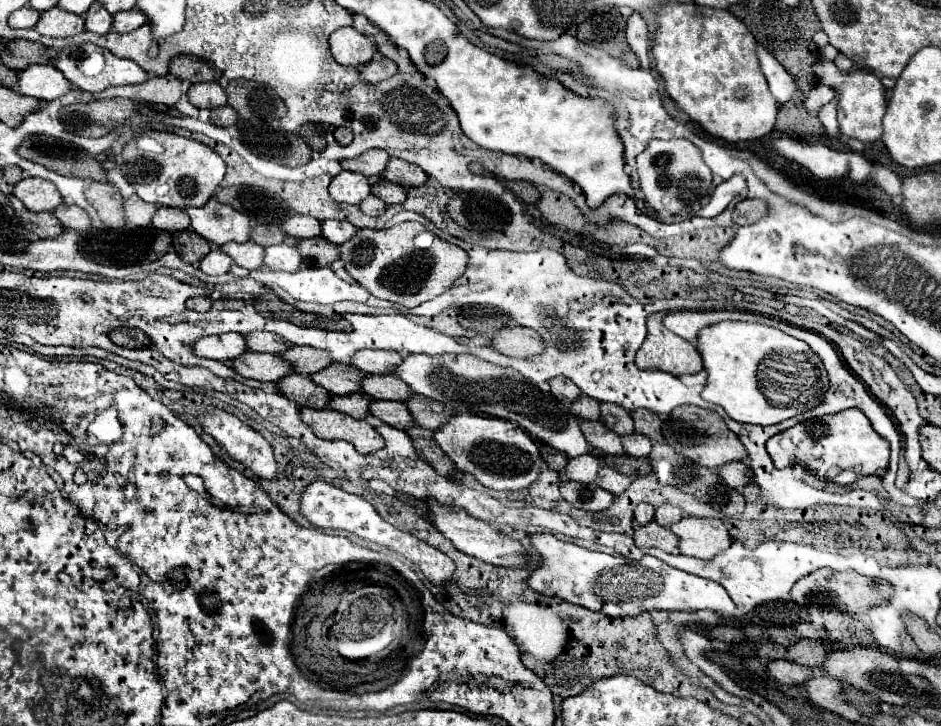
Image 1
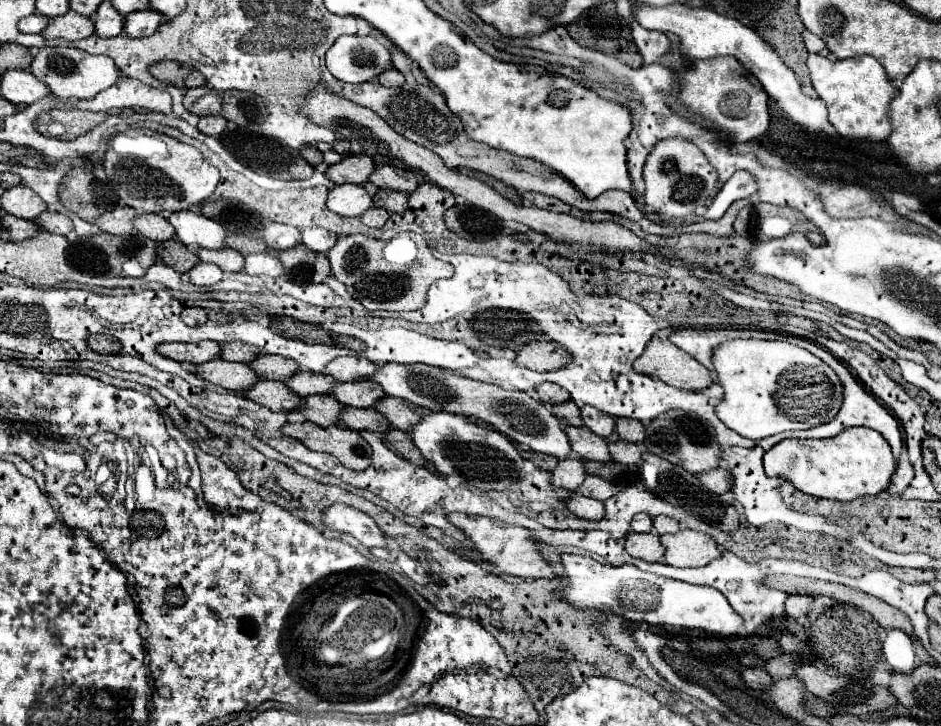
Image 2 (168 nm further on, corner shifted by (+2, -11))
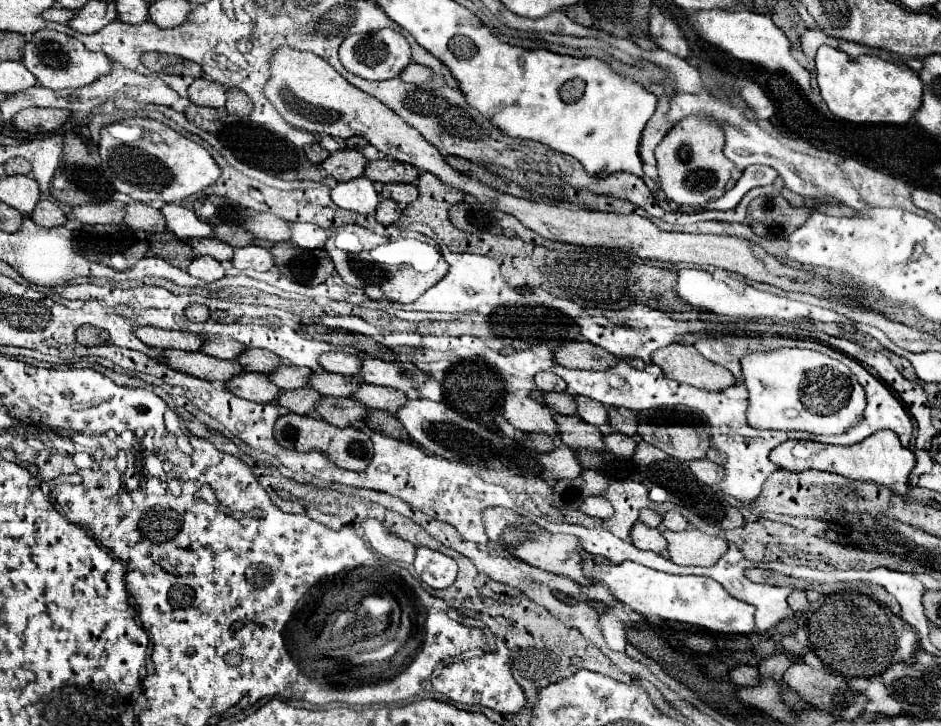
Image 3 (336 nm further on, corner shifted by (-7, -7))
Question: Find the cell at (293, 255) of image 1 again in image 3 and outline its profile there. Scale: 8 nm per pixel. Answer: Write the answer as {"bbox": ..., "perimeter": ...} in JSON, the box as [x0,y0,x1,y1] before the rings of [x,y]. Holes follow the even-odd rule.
{"bbox":[231,245,275,271],"perimeter":[[[255,245],[235,249],[231,263],[237,269],[255,269],[255,271],[269,271],[275,265],[269,249],[255,247]]]}

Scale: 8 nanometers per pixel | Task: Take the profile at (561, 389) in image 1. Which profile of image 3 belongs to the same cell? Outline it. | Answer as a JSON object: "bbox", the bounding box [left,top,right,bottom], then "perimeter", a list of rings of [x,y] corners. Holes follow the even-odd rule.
{"bbox":[535,371,565,393],"perimeter":[[[541,371],[535,375],[535,385],[539,391],[547,393],[547,391],[565,391],[565,383],[559,375],[551,373],[551,371]]]}

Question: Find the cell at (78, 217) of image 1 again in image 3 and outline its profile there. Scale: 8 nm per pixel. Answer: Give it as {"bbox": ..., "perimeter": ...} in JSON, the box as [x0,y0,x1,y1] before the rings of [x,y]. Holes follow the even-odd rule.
{"bbox":[31,199,67,227],"perimeter":[[[43,199],[43,201],[39,201],[39,205],[33,209],[31,221],[37,223],[37,225],[43,225],[43,227],[57,227],[57,225],[65,225],[67,215],[65,215],[65,211],[63,211],[55,201]]]}

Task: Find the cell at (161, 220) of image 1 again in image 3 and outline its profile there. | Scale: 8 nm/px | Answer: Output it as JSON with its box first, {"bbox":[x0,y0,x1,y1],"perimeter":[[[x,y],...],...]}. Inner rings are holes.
{"bbox":[123,201,165,233],"perimeter":[[[139,201],[125,205],[125,219],[123,221],[131,229],[139,229],[139,231],[147,231],[147,233],[165,231],[165,219],[163,219],[161,211],[149,207],[145,203],[139,203]]]}

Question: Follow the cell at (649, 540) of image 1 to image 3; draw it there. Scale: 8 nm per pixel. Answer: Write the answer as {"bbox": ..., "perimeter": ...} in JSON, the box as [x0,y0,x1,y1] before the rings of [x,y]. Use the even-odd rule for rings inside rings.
{"bbox":[631,521,667,553],"perimeter":[[[637,521],[631,529],[631,541],[633,545],[637,545],[639,549],[649,549],[655,553],[663,553],[667,547],[665,537],[661,535],[659,529],[651,529],[647,525],[643,525],[641,521]]]}

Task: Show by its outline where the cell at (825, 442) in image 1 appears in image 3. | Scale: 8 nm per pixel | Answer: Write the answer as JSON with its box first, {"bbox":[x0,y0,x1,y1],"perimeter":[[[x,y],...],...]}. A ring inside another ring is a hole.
{"bbox":[769,431,915,495],"perimeter":[[[877,431],[865,441],[841,447],[841,445],[823,445],[813,441],[785,441],[779,447],[775,447],[769,455],[769,459],[789,471],[803,471],[803,469],[821,469],[845,475],[847,479],[861,479],[861,481],[875,481],[879,485],[889,487],[891,491],[905,495],[909,491],[909,473],[915,467],[915,455],[911,449],[903,447],[899,443],[899,437],[889,431]]]}

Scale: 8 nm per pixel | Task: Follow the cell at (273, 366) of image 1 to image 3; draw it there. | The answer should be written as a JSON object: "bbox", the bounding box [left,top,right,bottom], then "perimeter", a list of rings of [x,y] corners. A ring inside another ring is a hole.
{"bbox":[165,349,243,381],"perimeter":[[[165,349],[165,365],[189,373],[207,381],[229,381],[233,375],[239,375],[243,369],[235,361],[215,359],[201,351],[181,351],[181,349]]]}

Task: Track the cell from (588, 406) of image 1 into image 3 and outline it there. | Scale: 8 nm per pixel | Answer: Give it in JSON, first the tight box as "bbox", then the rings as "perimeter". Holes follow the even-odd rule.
{"bbox":[543,391,575,415],"perimeter":[[[551,391],[543,393],[543,401],[547,407],[551,407],[555,413],[561,415],[575,415],[575,399],[565,391]]]}

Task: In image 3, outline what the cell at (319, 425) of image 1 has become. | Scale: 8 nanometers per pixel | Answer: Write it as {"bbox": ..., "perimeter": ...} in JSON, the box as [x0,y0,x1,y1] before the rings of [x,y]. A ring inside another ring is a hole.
{"bbox":[273,413,373,471],"perimeter":[[[297,413],[281,415],[275,421],[273,433],[275,433],[275,441],[283,449],[295,449],[295,451],[301,451],[301,453],[303,451],[319,451],[327,459],[331,459],[337,467],[349,469],[349,471],[363,471],[373,457],[373,443],[363,431],[359,431],[355,427],[339,429],[335,425],[329,425],[327,421],[307,417],[307,415],[297,415]]]}

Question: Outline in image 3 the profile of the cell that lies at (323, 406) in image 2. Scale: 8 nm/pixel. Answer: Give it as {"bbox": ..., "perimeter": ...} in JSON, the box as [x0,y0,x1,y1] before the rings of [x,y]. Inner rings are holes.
{"bbox":[275,387,321,415],"perimeter":[[[301,387],[301,389],[293,389],[293,391],[281,391],[279,397],[275,399],[275,403],[297,415],[311,415],[315,411],[315,401],[319,401],[319,399],[321,399],[321,395],[315,389]]]}

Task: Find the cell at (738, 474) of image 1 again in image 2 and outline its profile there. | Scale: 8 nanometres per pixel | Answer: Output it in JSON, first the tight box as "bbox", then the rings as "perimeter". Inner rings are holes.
{"bbox":[698,467,730,495],"perimeter":[[[718,467],[718,469],[712,469],[712,471],[700,473],[698,479],[700,479],[700,483],[706,489],[710,489],[710,491],[714,491],[718,495],[730,491],[730,471],[724,469],[724,467]]]}

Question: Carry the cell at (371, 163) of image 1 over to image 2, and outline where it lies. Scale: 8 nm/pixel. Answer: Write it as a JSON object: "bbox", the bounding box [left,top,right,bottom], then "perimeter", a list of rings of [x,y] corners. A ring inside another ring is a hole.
{"bbox":[328,155,374,185],"perimeter":[[[350,155],[344,157],[340,163],[328,167],[328,179],[334,181],[336,185],[342,183],[354,183],[354,185],[364,185],[374,171],[374,159],[370,155]]]}

